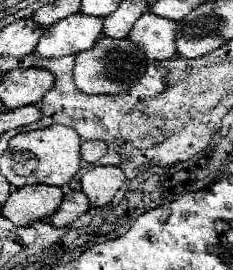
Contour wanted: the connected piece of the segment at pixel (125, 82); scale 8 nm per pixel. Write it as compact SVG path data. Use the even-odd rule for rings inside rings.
M101 37L91 49L77 53L73 77L75 85L87 95L115 95L135 85L143 77L145 69L147 69L147 59L133 43L129 43L127 39Z

